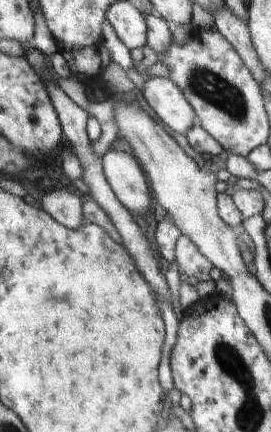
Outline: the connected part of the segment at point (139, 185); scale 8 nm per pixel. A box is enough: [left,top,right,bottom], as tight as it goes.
[101,149,151,218]

